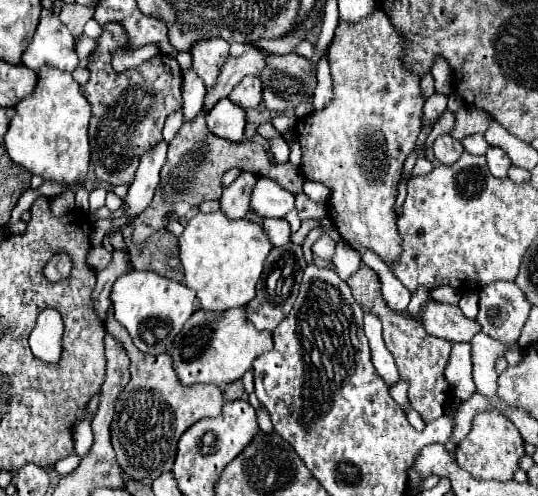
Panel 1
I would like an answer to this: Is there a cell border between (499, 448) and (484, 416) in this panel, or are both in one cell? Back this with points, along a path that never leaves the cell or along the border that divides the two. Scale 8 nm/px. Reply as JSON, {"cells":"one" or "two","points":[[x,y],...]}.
{"cells":"one","points":[[487,432]]}

